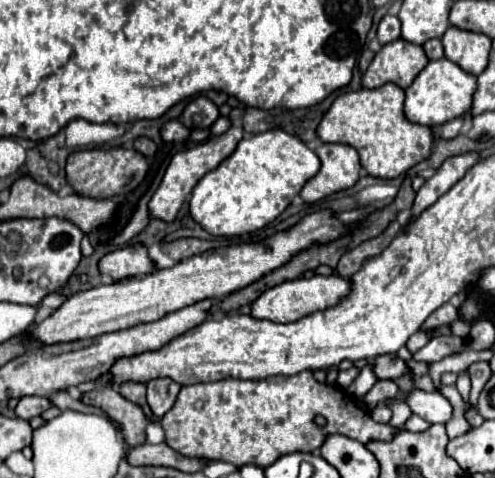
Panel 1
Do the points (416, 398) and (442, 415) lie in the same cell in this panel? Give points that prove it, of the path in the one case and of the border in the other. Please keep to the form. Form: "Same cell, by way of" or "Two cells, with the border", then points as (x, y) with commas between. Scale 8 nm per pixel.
Same cell, by way of (428, 408)

